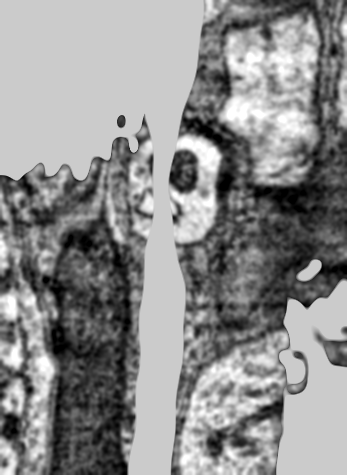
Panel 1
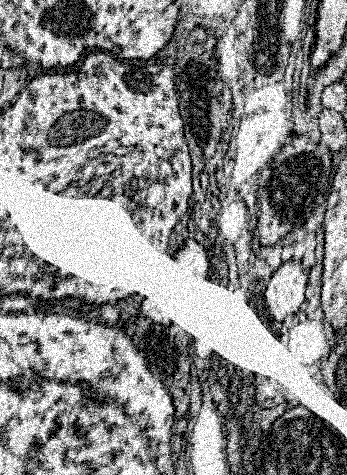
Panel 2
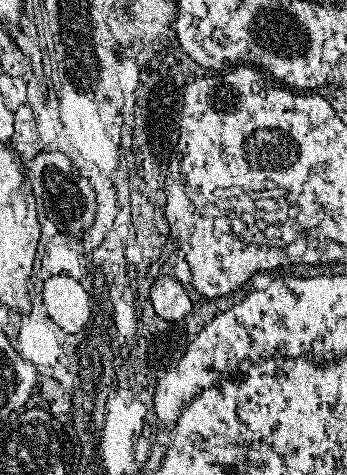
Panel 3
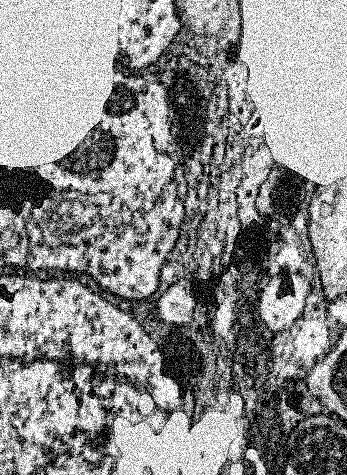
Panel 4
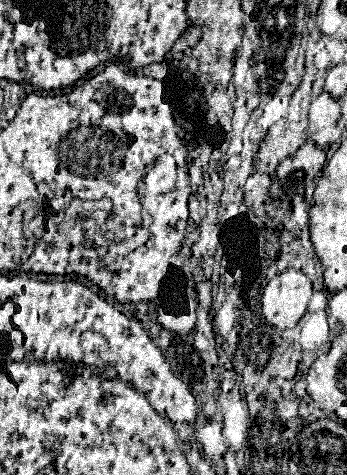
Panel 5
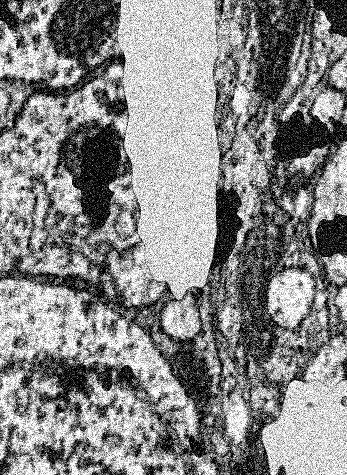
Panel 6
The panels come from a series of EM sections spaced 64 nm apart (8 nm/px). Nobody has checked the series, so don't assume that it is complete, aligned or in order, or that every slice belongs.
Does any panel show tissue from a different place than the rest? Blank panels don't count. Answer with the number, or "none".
1

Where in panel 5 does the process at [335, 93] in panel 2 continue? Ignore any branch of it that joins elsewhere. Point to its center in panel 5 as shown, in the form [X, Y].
[340, 77]

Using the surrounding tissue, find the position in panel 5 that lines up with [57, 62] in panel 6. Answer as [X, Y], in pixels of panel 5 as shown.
[57, 62]

